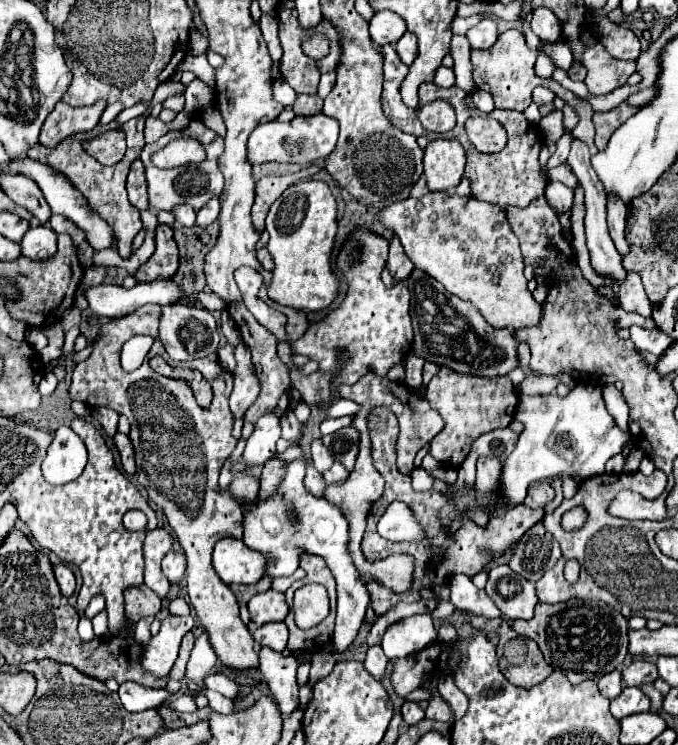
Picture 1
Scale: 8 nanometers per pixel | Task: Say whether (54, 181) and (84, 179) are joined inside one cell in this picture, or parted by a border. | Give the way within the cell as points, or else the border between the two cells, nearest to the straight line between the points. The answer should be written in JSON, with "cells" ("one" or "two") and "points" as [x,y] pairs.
{"cells":"two","points":[[28,157],[31,160],[49,163],[51,166],[63,171],[83,193],[83,196],[89,200],[90,205],[100,216]]}

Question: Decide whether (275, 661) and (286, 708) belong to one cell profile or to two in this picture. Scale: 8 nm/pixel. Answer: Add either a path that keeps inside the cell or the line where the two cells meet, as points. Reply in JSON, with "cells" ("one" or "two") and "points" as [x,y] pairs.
{"cells":"one","points":[[280,691]]}

